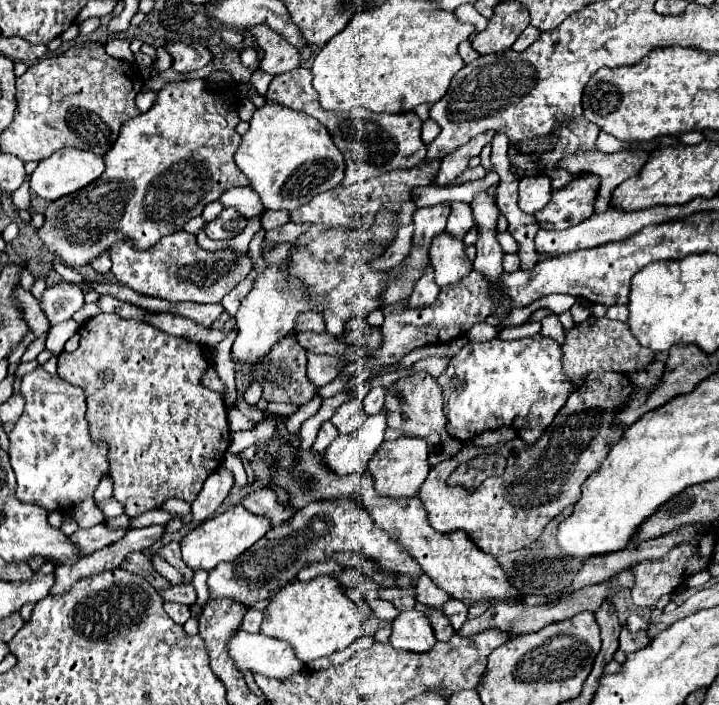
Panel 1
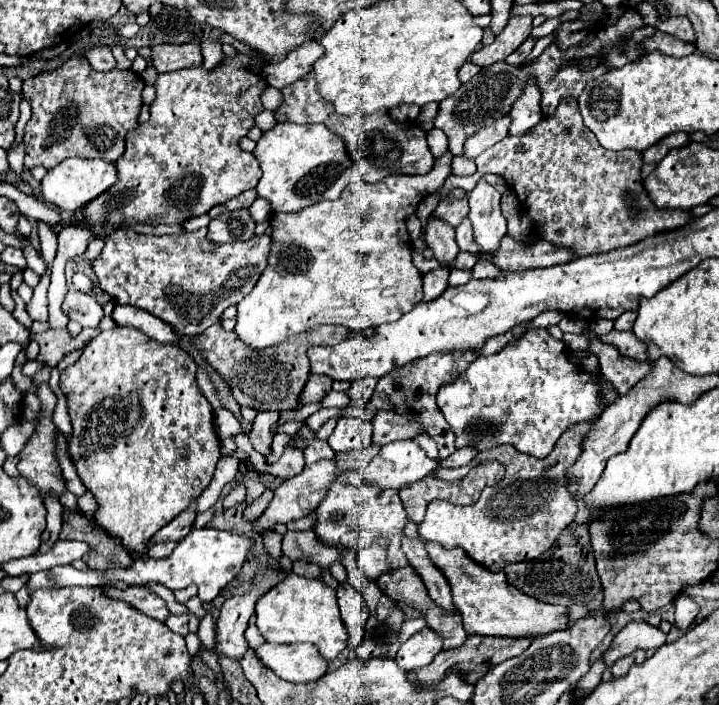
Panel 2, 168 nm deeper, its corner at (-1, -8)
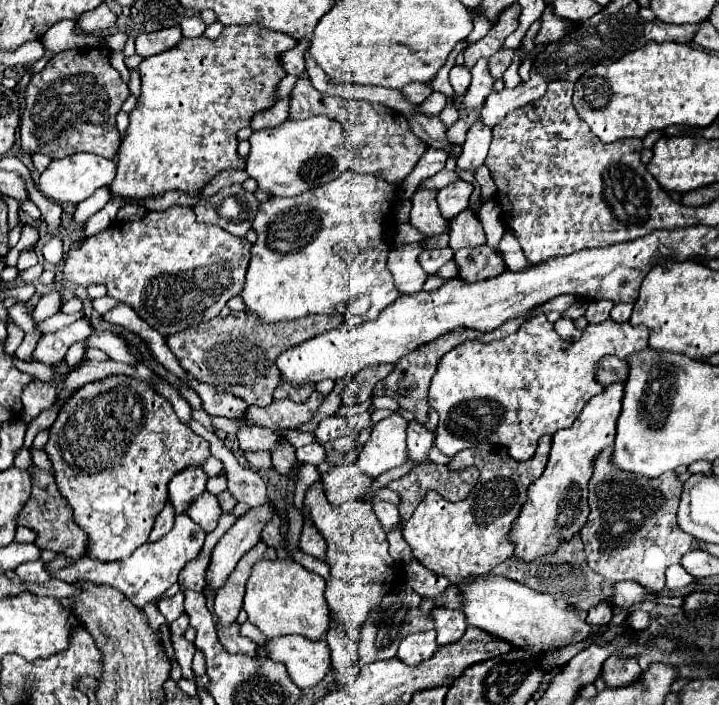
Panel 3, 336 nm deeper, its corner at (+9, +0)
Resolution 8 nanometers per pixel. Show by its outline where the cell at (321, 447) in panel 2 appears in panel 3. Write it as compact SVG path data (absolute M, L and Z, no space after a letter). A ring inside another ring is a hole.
M312 442L312 444L306 444L306 446L302 446L302 448L296 448L296 458L298 458L300 462L304 462L304 464L316 464L316 466L318 466L318 464L324 462L324 458L326 458L324 446Z

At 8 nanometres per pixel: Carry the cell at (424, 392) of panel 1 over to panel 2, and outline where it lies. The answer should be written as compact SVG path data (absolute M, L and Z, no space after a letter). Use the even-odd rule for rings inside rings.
M450 350L450 352L434 352L420 358L418 362L414 360L412 364L404 364L402 368L396 368L380 378L378 388L372 396L372 404L376 404L376 410L380 410L380 406L390 408L398 414L408 416L410 420L420 422L426 428L426 434L436 442L440 460L444 460L454 452L454 432L450 432L450 426L446 424L442 412L438 412L436 392L440 386L454 382L454 376L458 376L458 372L462 372L468 364L472 364L476 356L478 350Z

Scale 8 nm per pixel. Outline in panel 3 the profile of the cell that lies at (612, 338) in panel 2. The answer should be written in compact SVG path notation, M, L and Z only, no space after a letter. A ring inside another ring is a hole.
M544 314L528 320L508 338L482 344L478 340L464 342L444 354L438 362L438 370L432 378L428 404L440 414L434 444L446 456L454 456L458 450L476 448L478 444L502 444L508 448L514 460L528 460L536 452L536 442L544 434L556 434L568 428L582 412L584 404L600 394L604 388L596 382L596 364L602 356L614 355L627 360L632 354L648 346L648 328L632 326L630 322L604 320L600 324L588 324L578 342L566 342L546 320Z

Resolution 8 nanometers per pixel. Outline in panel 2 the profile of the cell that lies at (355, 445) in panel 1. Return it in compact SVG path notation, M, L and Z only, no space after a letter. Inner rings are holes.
M320 460L318 464L310 464L306 466L298 476L290 478L290 480L284 480L276 490L274 490L274 498L270 500L268 508L264 510L264 514L252 524L254 532L258 532L260 536L268 530L274 530L274 524L286 524L286 522L292 522L292 520L298 520L302 516L306 516L308 512L314 512L320 504L320 500L326 496L330 484L334 482L334 478L338 476L340 472L336 470L334 466L334 460Z

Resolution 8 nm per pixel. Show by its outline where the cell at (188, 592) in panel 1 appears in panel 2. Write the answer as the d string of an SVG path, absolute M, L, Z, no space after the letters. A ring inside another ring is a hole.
M104 586L104 594L108 598L112 598L112 600L128 602L136 610L140 610L145 615L161 622L166 621L170 616L164 600L160 596L156 596L154 592L150 592L148 588L126 588L126 590L120 590L116 586Z

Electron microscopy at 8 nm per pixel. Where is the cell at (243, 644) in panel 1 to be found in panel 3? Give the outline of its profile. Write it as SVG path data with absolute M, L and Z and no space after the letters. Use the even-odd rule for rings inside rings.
M288 634L270 638L266 644L268 656L278 664L284 664L288 676L300 688L316 686L330 668L330 650L326 640L308 640L304 636Z

